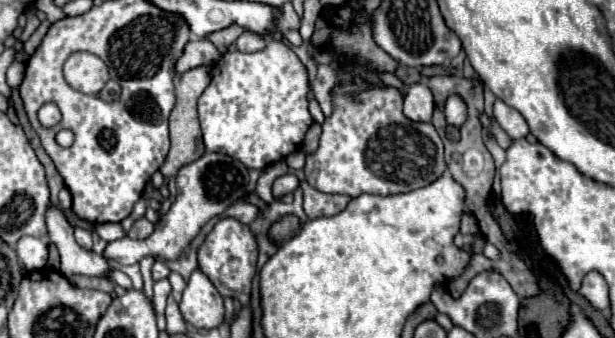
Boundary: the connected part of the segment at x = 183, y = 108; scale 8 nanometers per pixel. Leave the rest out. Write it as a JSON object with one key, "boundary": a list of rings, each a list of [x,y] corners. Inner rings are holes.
{"boundary":[[[196,67],[194,71],[186,71],[182,75],[174,77],[174,87],[176,87],[176,107],[170,113],[170,139],[172,139],[172,147],[170,153],[164,161],[164,165],[160,167],[164,177],[176,177],[176,173],[184,167],[194,163],[196,159],[200,159],[206,151],[204,141],[202,141],[202,133],[200,133],[200,123],[198,123],[198,113],[196,113],[196,101],[202,95],[202,91],[210,85],[210,71],[208,67]]]}

